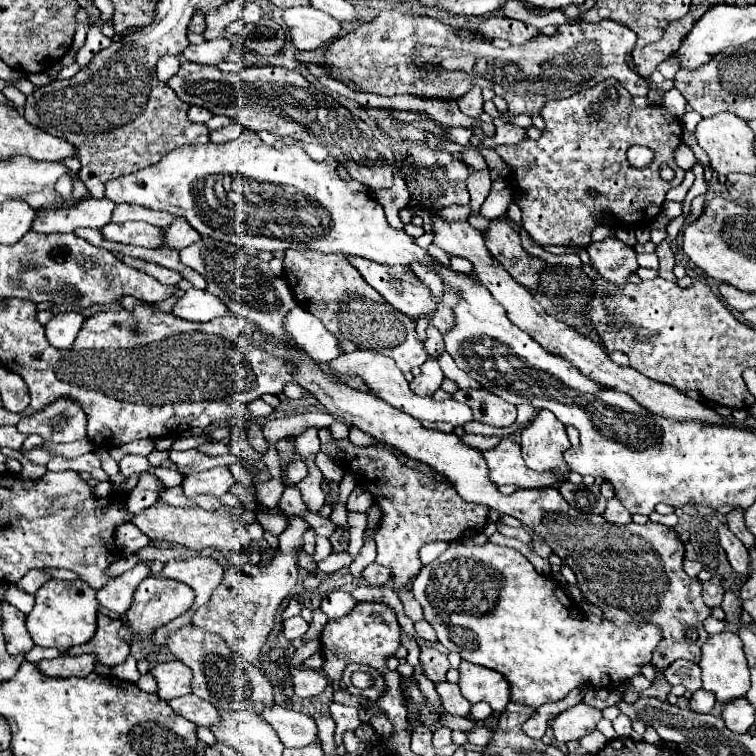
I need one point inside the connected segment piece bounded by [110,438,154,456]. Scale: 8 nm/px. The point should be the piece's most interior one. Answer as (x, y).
(144, 447)

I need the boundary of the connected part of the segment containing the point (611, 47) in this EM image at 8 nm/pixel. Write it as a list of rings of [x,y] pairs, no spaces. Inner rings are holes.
[[[382,12],[376,20],[366,22],[366,24],[360,24],[356,30],[348,32],[348,34],[336,38],[336,40],[332,40],[332,42],[326,46],[326,52],[324,52],[324,66],[330,68],[330,76],[332,76],[334,80],[338,80],[338,82],[342,82],[342,84],[346,84],[346,86],[352,84],[352,86],[360,88],[362,92],[374,92],[374,94],[380,94],[380,96],[412,94],[412,96],[418,96],[418,98],[458,100],[458,98],[462,98],[462,96],[468,92],[468,88],[470,88],[472,84],[474,84],[474,86],[480,86],[480,88],[488,86],[490,90],[494,90],[494,94],[506,98],[506,102],[508,102],[508,114],[510,114],[510,116],[516,116],[516,114],[540,114],[540,108],[542,108],[548,100],[572,96],[572,94],[580,92],[582,88],[590,88],[590,86],[594,86],[594,84],[598,84],[598,82],[602,82],[602,80],[606,80],[606,78],[618,80],[618,82],[628,90],[630,96],[646,96],[646,94],[648,94],[648,82],[646,82],[646,78],[640,78],[638,74],[634,74],[634,72],[628,68],[626,60],[624,60],[624,58],[626,58],[626,52],[628,52],[634,44],[636,44],[636,34],[630,32],[630,28],[626,28],[626,26],[622,26],[622,24],[618,24],[618,22],[602,20],[602,22],[590,24],[590,22],[584,22],[584,20],[576,20],[574,24],[562,24],[554,36],[538,36],[538,38],[534,38],[534,40],[522,44],[522,46],[508,46],[508,48],[502,50],[502,48],[496,48],[496,46],[494,46],[492,42],[488,42],[488,40],[474,40],[474,38],[472,38],[472,40],[464,40],[464,38],[460,38],[460,36],[454,36],[454,28],[452,28],[452,26],[446,26],[446,24],[434,20],[434,18],[422,18],[422,16],[416,18],[416,16],[410,16],[410,14],[404,16],[404,14],[398,14],[398,12]]]

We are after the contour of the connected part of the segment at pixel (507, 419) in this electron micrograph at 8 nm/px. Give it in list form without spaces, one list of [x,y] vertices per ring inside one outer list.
[[[458,390],[454,394],[454,400],[468,404],[474,412],[474,420],[488,426],[506,428],[516,420],[516,406],[504,402],[488,390]]]

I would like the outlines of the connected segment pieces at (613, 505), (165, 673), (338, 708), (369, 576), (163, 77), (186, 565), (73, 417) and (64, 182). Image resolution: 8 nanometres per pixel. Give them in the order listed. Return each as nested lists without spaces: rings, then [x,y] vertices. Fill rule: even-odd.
[[[616,496],[612,500],[608,500],[606,512],[602,516],[612,524],[630,524],[632,522],[632,514],[624,508],[624,504]]]
[[[172,660],[172,662],[160,662],[156,664],[150,674],[158,682],[158,698],[164,702],[170,702],[172,698],[186,696],[192,692],[192,670],[186,668],[182,662]]]
[[[332,702],[330,704],[330,714],[336,722],[336,734],[338,736],[342,736],[348,730],[356,730],[362,724],[360,718],[358,718],[358,710],[350,708],[350,706],[342,706],[342,704]]]
[[[372,562],[370,566],[364,568],[362,576],[364,576],[364,580],[366,580],[368,584],[372,584],[372,586],[384,586],[384,584],[390,580],[390,568],[380,566],[378,562]]]
[[[164,56],[156,64],[156,76],[160,82],[168,82],[170,76],[174,76],[180,68],[180,58],[178,56]]]
[[[190,558],[190,560],[172,560],[164,566],[162,576],[170,580],[178,580],[190,586],[196,594],[192,610],[198,610],[210,600],[212,590],[220,584],[224,574],[224,566],[214,558]]]
[[[56,400],[42,412],[26,416],[16,426],[22,434],[38,434],[52,442],[76,442],[86,438],[86,414],[72,400]]]
[[[62,176],[58,182],[56,182],[56,190],[58,194],[64,198],[64,200],[72,200],[72,180],[68,176]]]

